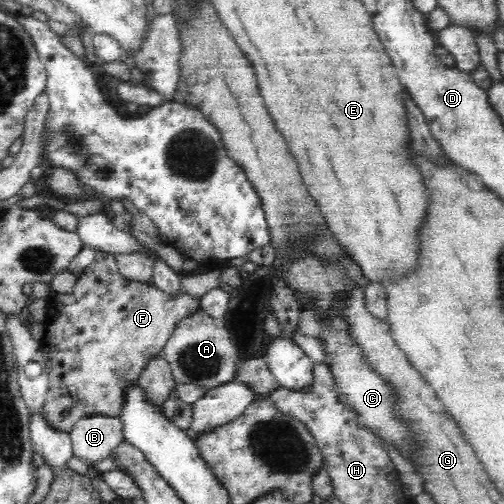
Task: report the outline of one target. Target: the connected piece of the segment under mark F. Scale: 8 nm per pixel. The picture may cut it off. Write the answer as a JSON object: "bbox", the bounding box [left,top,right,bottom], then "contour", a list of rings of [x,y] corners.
{"bbox":[41,251,200,433],"contour":[[[98,251],[96,260],[76,279],[71,295],[54,294],[48,300],[41,349],[49,371],[48,392],[41,415],[50,428],[69,433],[82,418],[94,415],[118,417],[125,402],[125,391],[137,383],[145,366],[173,335],[182,319],[200,311],[199,300],[189,294],[168,296],[154,286],[136,283],[120,275],[116,255]]]}

